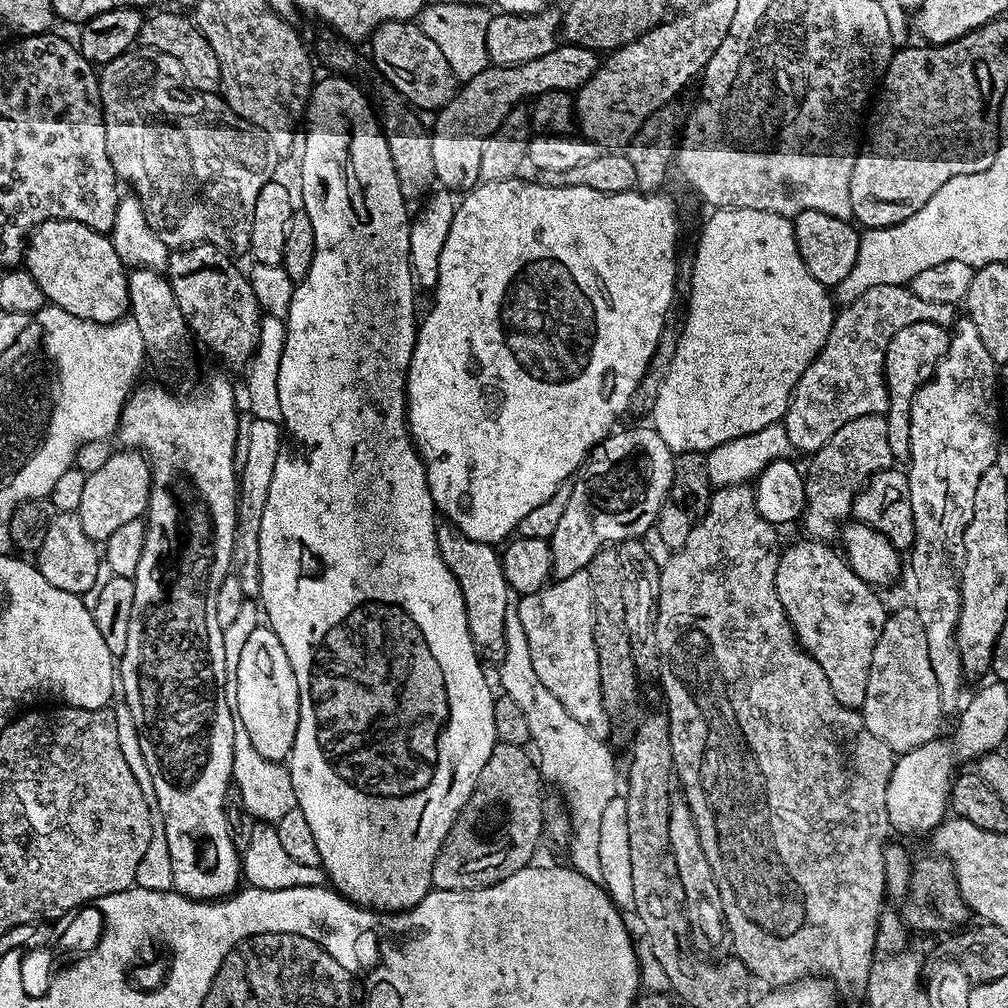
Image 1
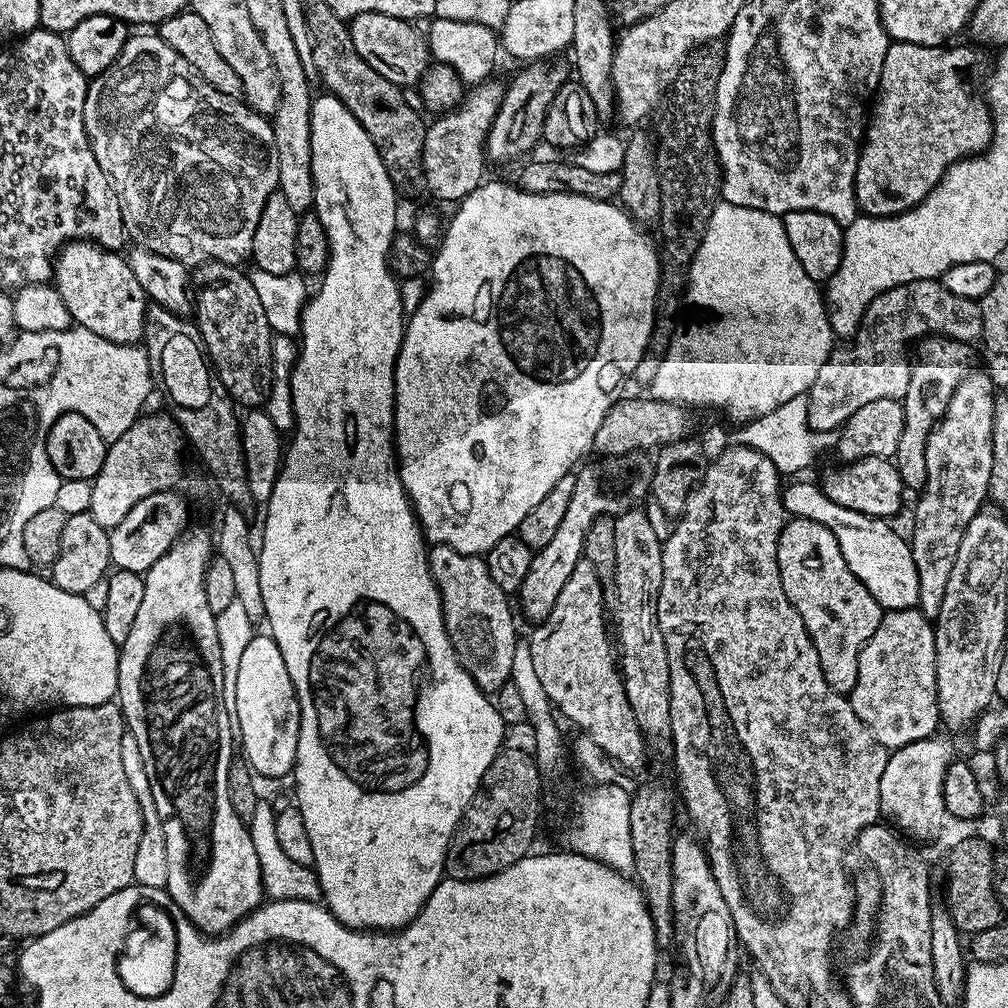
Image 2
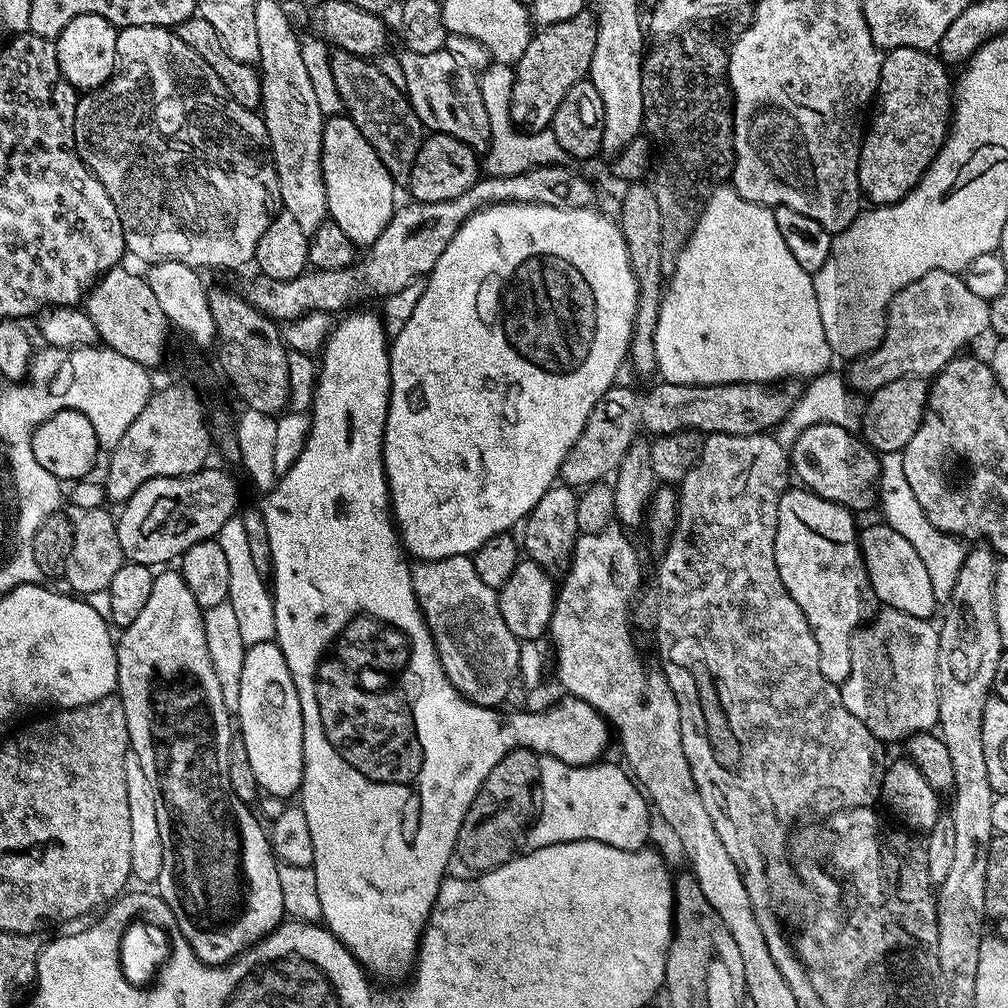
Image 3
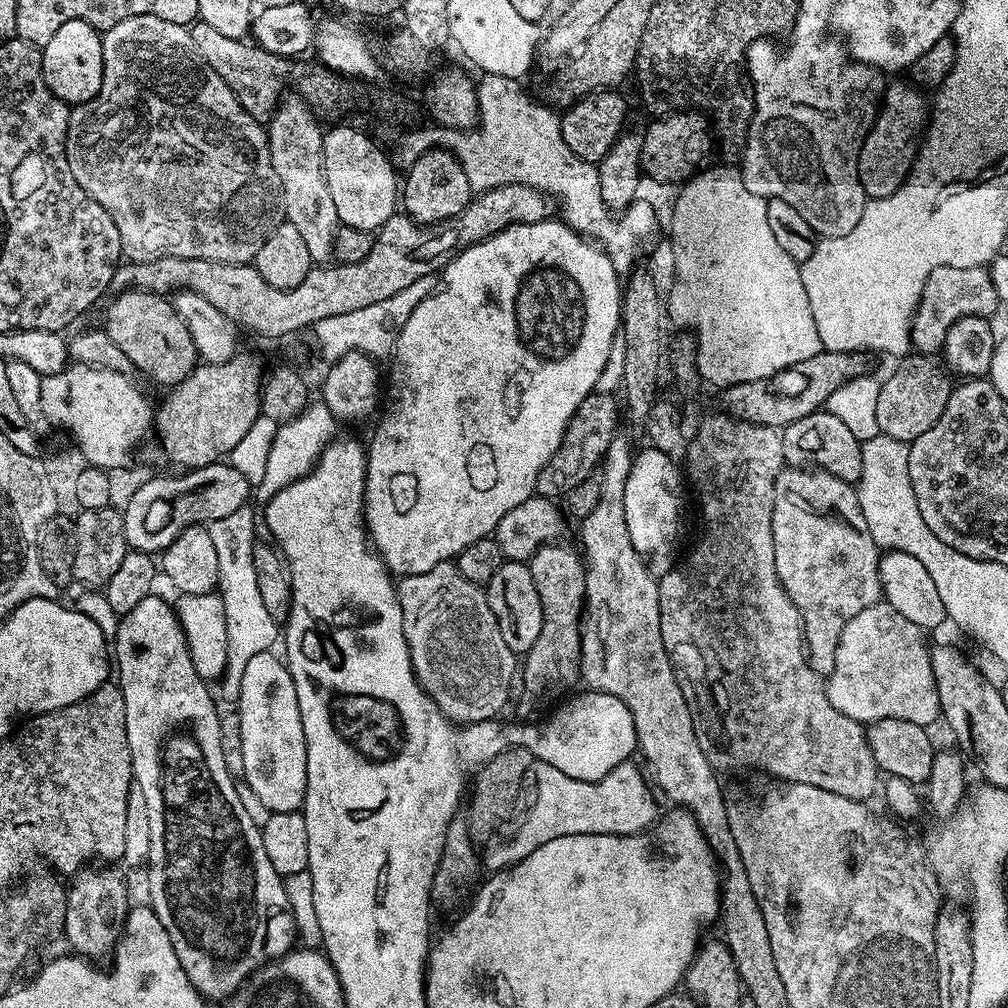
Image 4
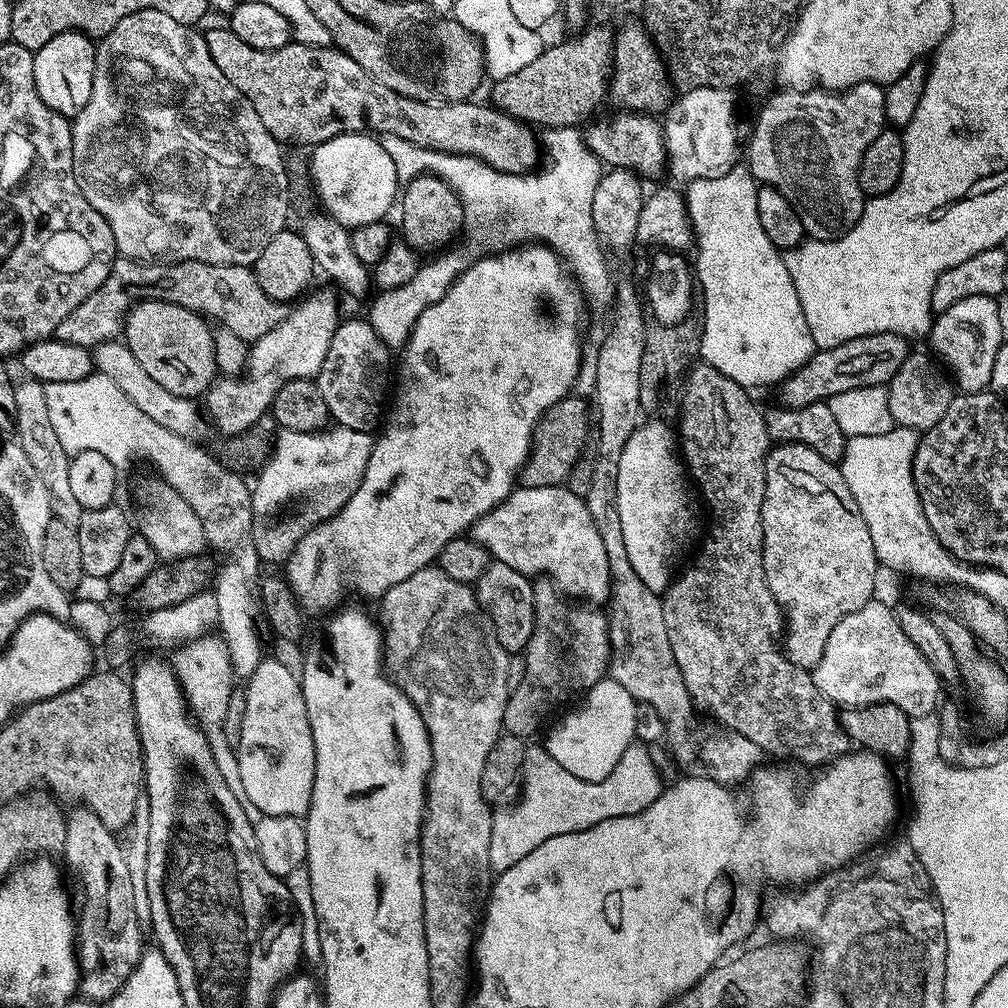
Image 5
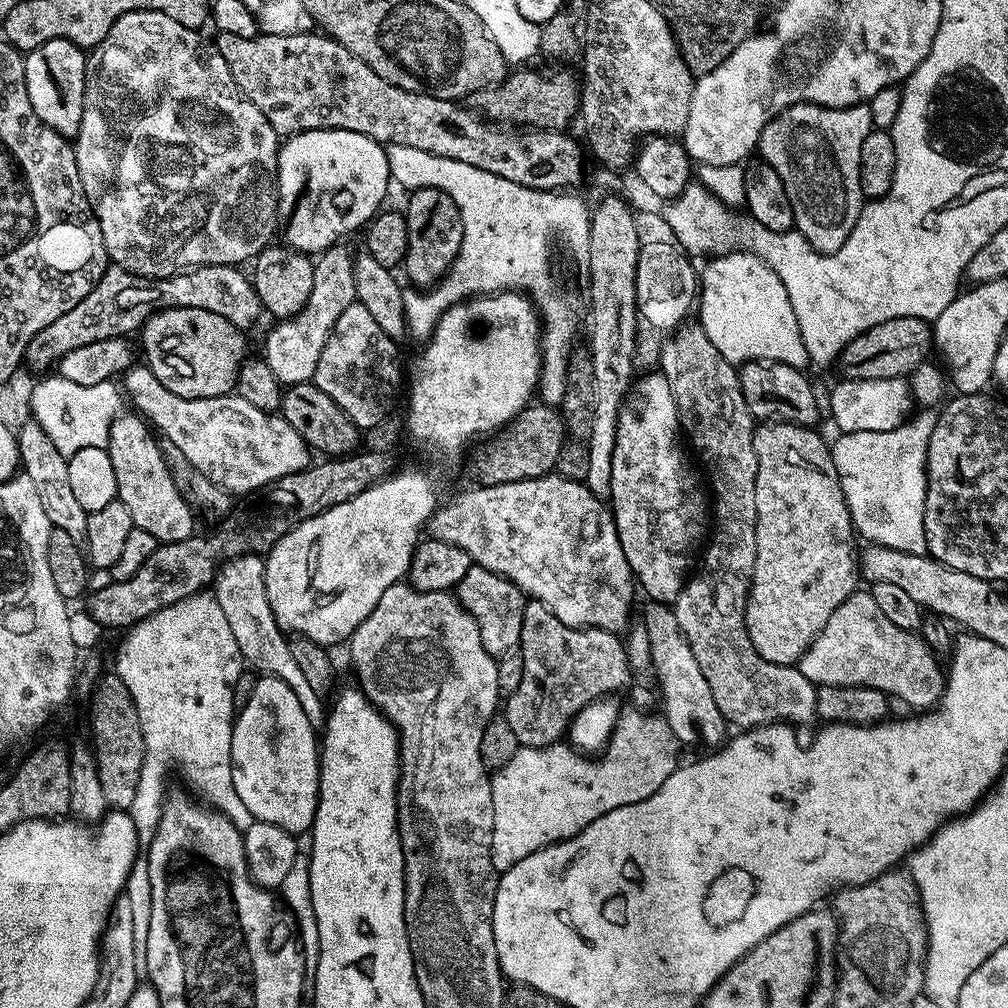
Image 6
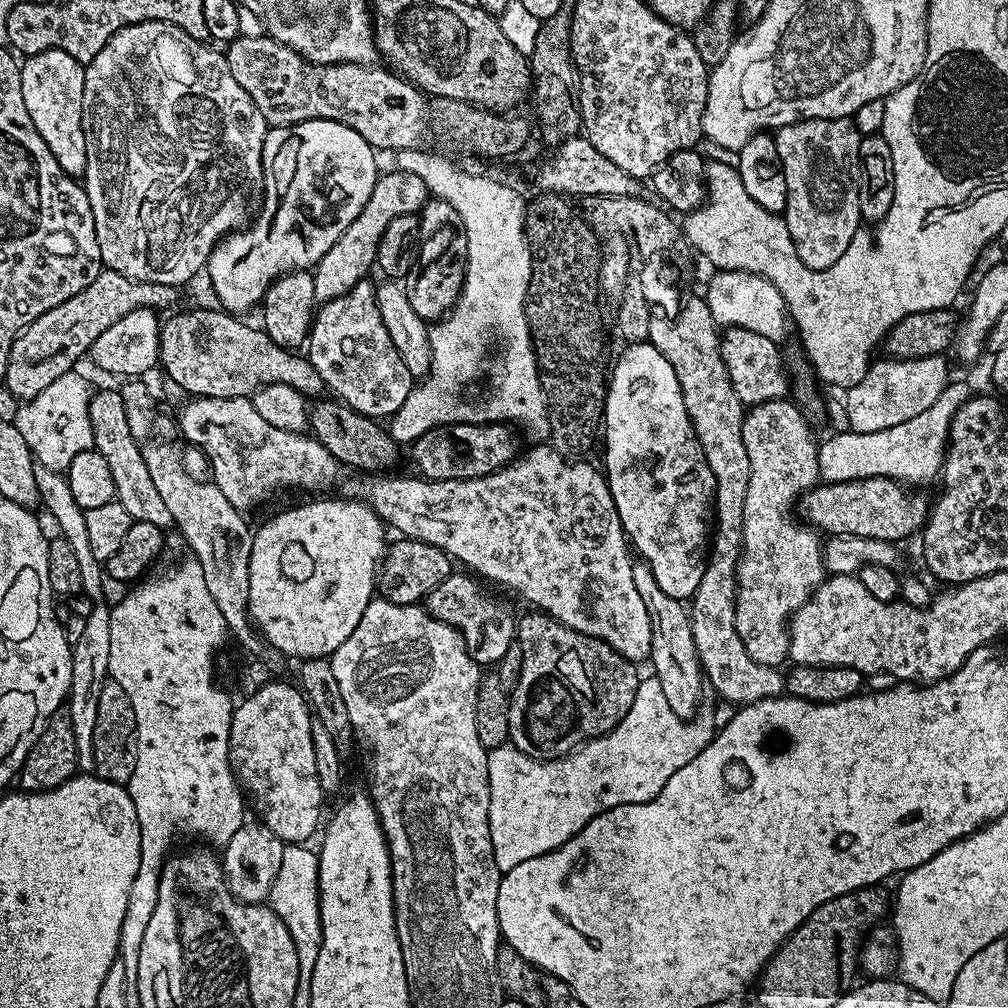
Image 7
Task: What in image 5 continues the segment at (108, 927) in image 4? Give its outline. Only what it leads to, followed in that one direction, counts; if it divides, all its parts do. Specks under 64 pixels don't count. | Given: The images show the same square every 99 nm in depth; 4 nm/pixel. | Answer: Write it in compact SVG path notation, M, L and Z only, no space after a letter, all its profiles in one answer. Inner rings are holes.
M78 806L65 819L66 842L62 858L66 860L69 872L76 878L82 890L82 902L76 910L77 964L80 966L79 995L93 1003L106 1004L120 992L136 969L144 951L142 935L144 929L135 913L134 882L131 881L127 853L120 848L113 829L108 828L89 808Z

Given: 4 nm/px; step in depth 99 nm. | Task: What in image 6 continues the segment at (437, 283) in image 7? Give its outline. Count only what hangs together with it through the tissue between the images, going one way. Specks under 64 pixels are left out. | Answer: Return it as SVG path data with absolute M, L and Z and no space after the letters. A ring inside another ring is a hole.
M417 188L411 193L404 212L408 227L408 245L402 271L408 275L409 285L424 290L436 284L454 262L462 246L462 214L454 206L454 198L437 188Z

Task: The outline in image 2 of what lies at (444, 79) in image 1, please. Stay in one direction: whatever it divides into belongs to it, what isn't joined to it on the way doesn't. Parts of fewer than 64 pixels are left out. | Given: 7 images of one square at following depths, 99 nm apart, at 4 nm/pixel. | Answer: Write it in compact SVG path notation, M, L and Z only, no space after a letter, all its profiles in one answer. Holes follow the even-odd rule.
M358 14L350 21L354 50L382 74L382 78L390 78L399 88L411 89L410 86L419 85L425 72L430 67L430 53L428 41L423 31L411 20L394 18L390 14Z

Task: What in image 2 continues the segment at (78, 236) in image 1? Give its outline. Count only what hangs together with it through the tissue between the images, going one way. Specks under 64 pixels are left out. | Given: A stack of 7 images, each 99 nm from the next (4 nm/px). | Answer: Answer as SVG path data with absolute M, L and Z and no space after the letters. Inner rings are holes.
M70 240L56 254L54 261L54 287L66 302L66 310L72 315L72 324L98 334L115 344L139 345L144 338L144 315L150 303L144 295L134 270L130 270L127 259L119 251L102 248L90 240Z

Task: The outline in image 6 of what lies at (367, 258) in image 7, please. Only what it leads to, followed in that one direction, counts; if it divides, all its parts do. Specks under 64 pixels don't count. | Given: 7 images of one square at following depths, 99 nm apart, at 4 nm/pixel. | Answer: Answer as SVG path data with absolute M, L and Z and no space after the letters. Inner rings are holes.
M344 247L327 248L315 257L314 287L310 289L310 298L306 298L306 306L302 306L302 310L290 319L273 323L273 328L264 340L262 359L270 366L274 378L281 385L306 383L315 377L318 358L322 358L322 346L326 346L326 338L330 338L334 322L338 322L338 317L342 310L346 310L346 306L357 303L354 252Z

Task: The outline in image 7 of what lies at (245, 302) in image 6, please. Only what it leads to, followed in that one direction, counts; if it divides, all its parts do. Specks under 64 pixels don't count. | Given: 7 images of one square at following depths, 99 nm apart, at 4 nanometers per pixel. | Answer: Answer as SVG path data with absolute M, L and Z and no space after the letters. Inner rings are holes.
M100 271L98 278L94 278L86 290L62 302L62 306L46 310L42 318L30 322L30 326L22 329L8 355L3 387L8 387L9 394L17 396L17 401L33 400L42 394L42 390L46 390L46 386L50 386L50 382L73 371L77 367L76 363L89 355L95 339L109 330L114 322L139 308L168 308L175 302L176 292L177 289L171 284L147 284L117 272Z

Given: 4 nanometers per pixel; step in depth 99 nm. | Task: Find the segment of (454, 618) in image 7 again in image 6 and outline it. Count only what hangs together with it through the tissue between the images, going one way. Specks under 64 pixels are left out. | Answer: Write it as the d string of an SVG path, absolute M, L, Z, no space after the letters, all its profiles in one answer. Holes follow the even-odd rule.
M473 564L462 582L454 590L456 600L478 622L478 630L482 634L482 646L491 656L503 658L507 652L515 653L520 647L520 635L522 634L522 614L526 597L524 592L510 578L502 574L494 574L494 570L486 570L486 566Z

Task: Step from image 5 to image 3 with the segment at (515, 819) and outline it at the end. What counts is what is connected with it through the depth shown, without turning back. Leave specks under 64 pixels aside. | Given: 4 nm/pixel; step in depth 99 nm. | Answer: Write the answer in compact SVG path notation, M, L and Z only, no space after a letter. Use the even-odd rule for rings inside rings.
M540 756L540 778L538 781L538 811L522 841L525 849L531 850L541 848L542 846L554 846L558 842L574 842L575 840L593 840L594 842L606 842L606 846L616 846L618 850L630 850L636 852L639 848L645 847L648 841L648 812L650 816L650 801L644 795L639 784L619 763L604 764L597 762L595 764L567 764L553 756Z

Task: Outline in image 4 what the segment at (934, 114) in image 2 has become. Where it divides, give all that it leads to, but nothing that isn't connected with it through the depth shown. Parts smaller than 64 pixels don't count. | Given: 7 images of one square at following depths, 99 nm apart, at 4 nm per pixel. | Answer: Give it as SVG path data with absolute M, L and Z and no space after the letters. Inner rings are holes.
M904 78L887 85L876 121L862 142L862 150L858 154L858 178L862 182L862 190L868 200L886 198L902 186L902 182L910 174L912 163L922 143L922 133L930 120L930 100L917 85Z

